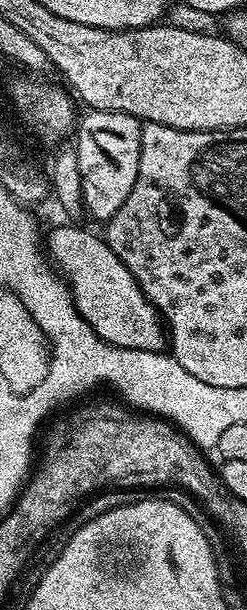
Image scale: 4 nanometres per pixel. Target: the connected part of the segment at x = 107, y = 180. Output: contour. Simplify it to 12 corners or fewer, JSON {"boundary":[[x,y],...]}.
{"boundary":[[88,109],[73,134],[82,209],[105,224],[139,175],[143,126]]}

